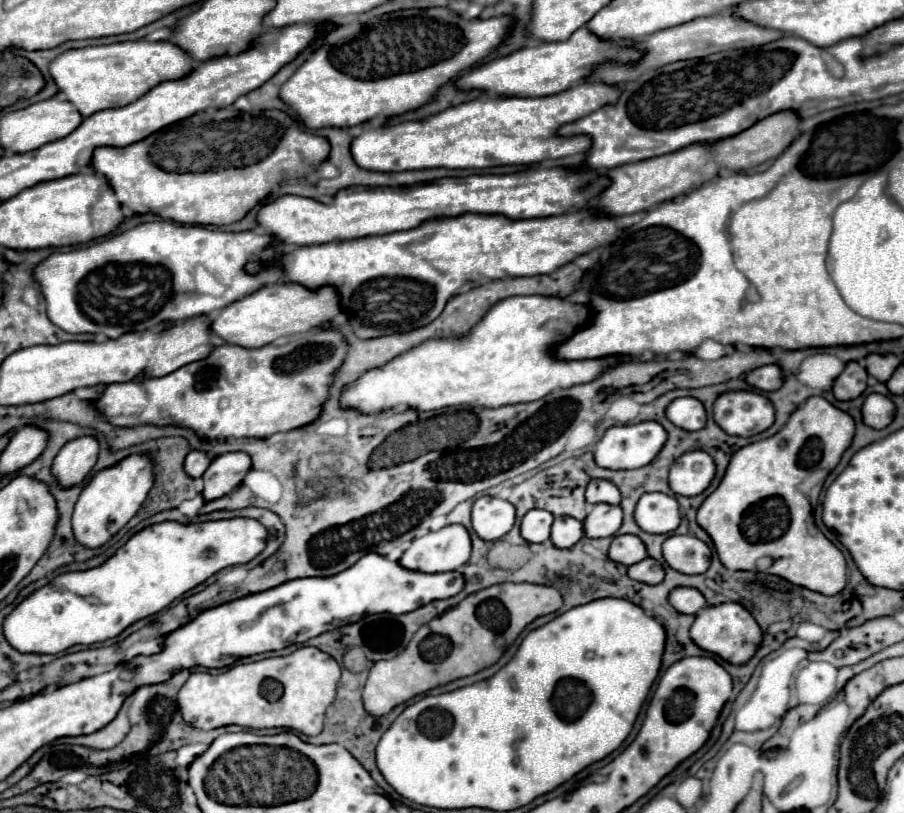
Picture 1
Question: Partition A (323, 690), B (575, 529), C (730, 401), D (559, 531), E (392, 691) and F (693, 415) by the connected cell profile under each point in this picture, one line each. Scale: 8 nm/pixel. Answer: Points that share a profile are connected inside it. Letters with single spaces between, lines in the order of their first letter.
A
B D
C
E
F

